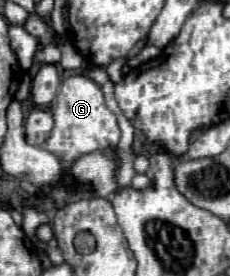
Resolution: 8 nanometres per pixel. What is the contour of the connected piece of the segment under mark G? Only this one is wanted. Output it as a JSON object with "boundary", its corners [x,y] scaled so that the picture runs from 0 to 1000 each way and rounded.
{"boundary":[[[357,268],[270,290],[261,326],[226,377],[226,406],[235,406],[235,464],[209,507],[183,522],[183,536],[243,558],[243,572],[261,572],[287,601],[304,601],[313,587],[391,551],[470,536],[504,543],[522,507],[522,457],[496,406],[478,406],[470,384],[452,377],[452,341],[409,290]]]}

